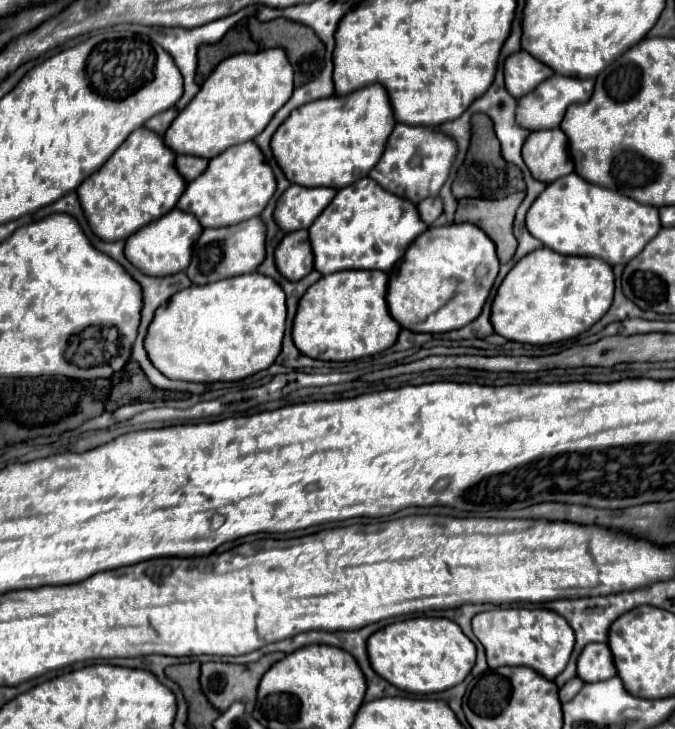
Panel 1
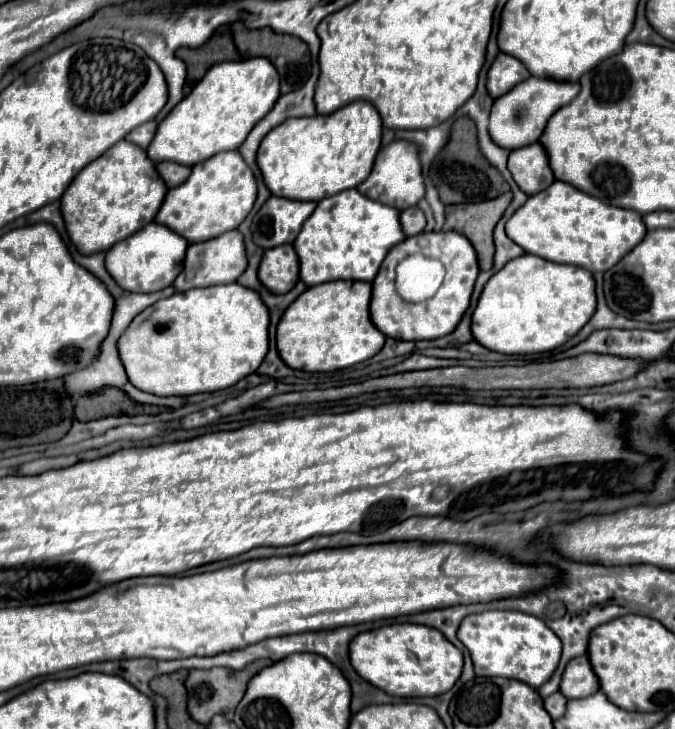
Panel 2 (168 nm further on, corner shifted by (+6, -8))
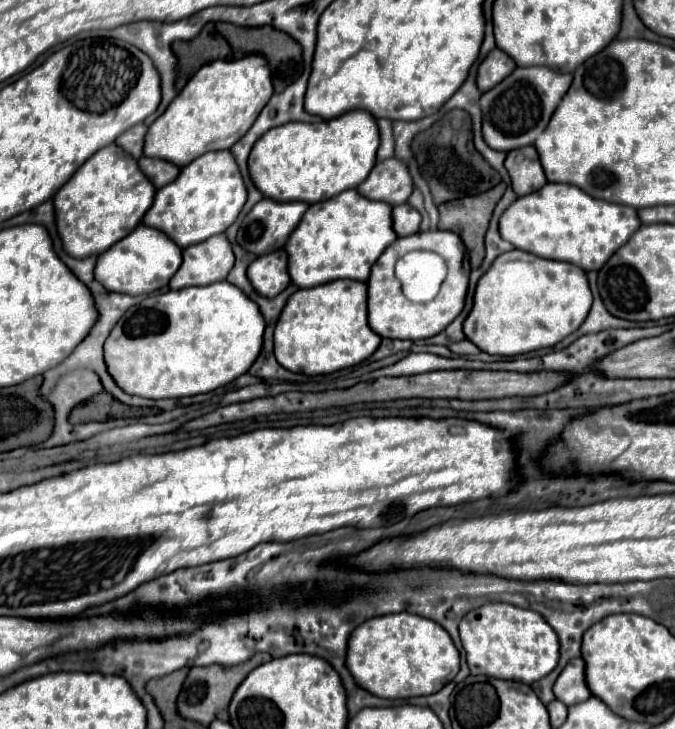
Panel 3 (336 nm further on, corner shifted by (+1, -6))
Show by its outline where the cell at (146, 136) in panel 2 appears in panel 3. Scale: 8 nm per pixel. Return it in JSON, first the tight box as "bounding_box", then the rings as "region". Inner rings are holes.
{"bounding_box":[116,124,146,158],"region":[[[138,124],[134,128],[130,128],[130,132],[124,132],[122,136],[118,136],[116,144],[122,146],[128,154],[132,154],[134,158],[142,158],[142,150],[144,150],[144,136],[146,136],[146,126]]]}

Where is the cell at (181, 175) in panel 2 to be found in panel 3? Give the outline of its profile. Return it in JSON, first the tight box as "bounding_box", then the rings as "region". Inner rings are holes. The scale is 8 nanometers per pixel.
{"bounding_box":[140,158,180,188],"region":[[[140,158],[140,168],[142,168],[142,172],[146,172],[146,176],[150,176],[152,184],[156,188],[170,184],[180,174],[178,166],[166,162],[166,160],[154,160],[154,158]]]}

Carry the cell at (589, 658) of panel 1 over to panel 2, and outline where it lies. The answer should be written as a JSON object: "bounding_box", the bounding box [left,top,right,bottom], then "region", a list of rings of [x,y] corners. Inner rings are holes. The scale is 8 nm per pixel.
{"bounding_box":[561,656,599,700],"region":[[[587,656],[573,658],[565,668],[565,674],[561,680],[561,694],[565,694],[567,700],[573,700],[573,698],[591,696],[597,690],[599,690],[599,680],[593,674]]]}

